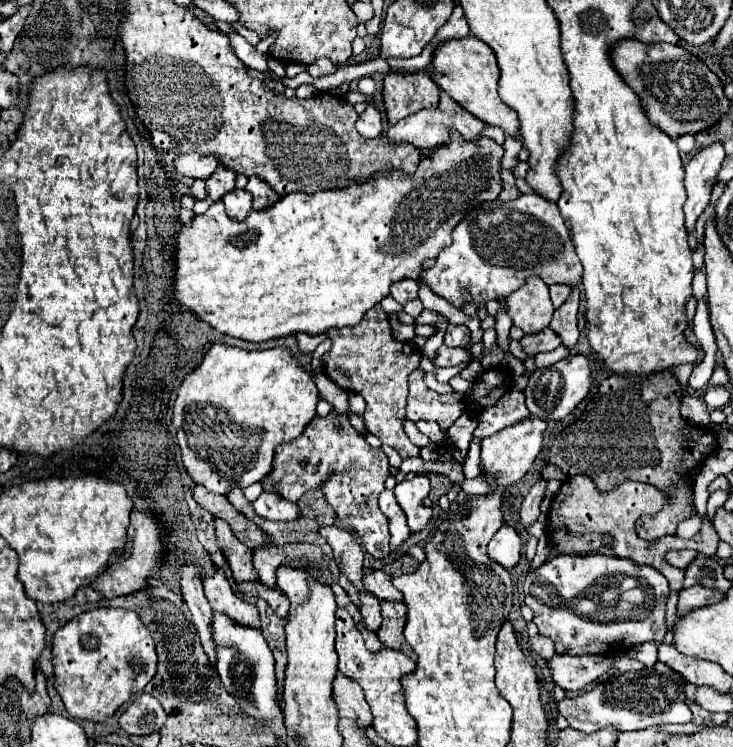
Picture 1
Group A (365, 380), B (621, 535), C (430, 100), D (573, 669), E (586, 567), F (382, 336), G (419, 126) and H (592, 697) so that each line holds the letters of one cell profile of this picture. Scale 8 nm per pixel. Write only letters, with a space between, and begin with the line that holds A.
A F
B
C
D
E
G
H

